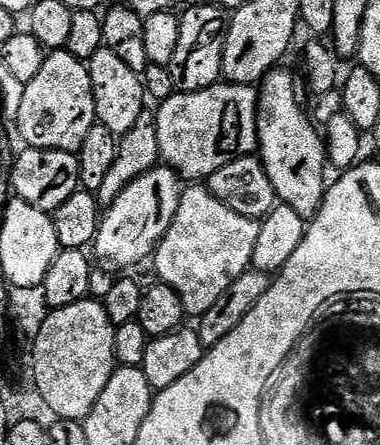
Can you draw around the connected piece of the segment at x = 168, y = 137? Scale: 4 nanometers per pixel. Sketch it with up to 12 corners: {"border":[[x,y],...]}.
{"border":[[219,81],[156,111],[161,162],[205,181],[258,151],[258,91]]}

